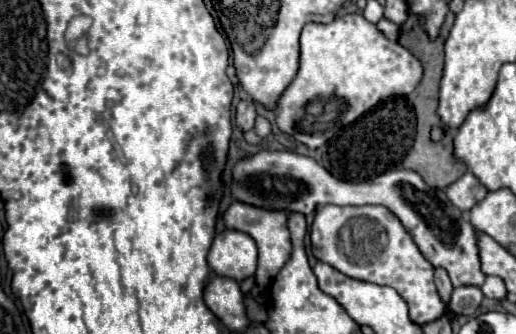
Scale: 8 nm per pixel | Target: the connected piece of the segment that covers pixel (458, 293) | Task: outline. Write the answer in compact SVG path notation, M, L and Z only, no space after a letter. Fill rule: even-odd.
M459 286L453 290L449 308L463 316L473 316L483 300L483 292L477 286Z

